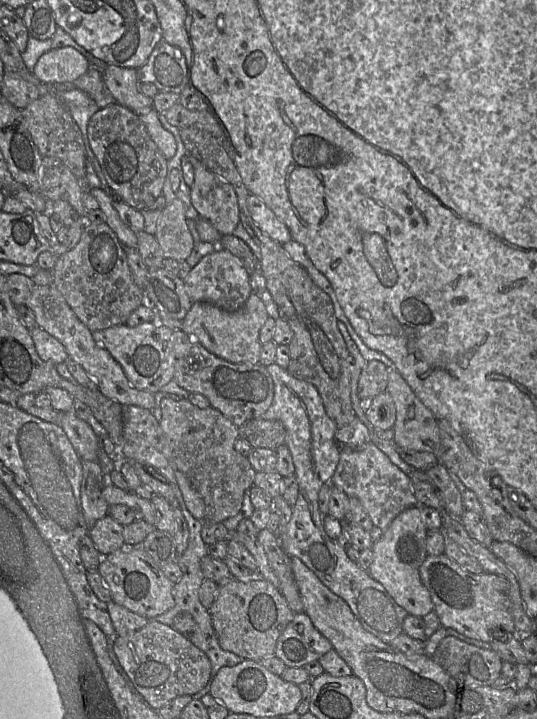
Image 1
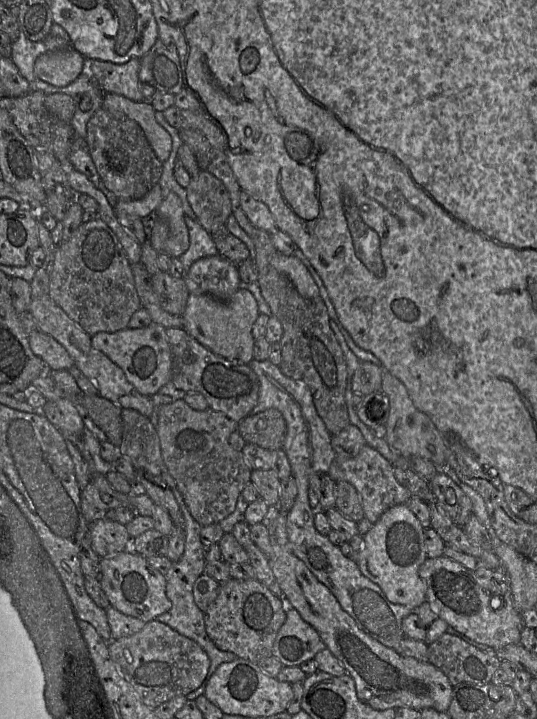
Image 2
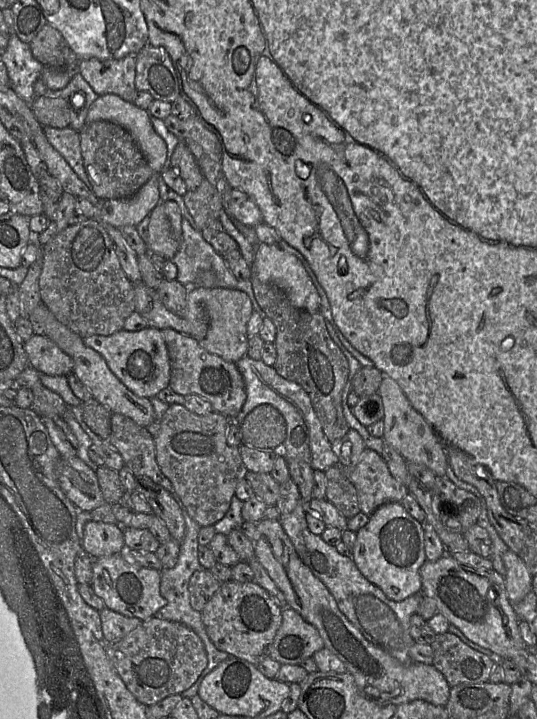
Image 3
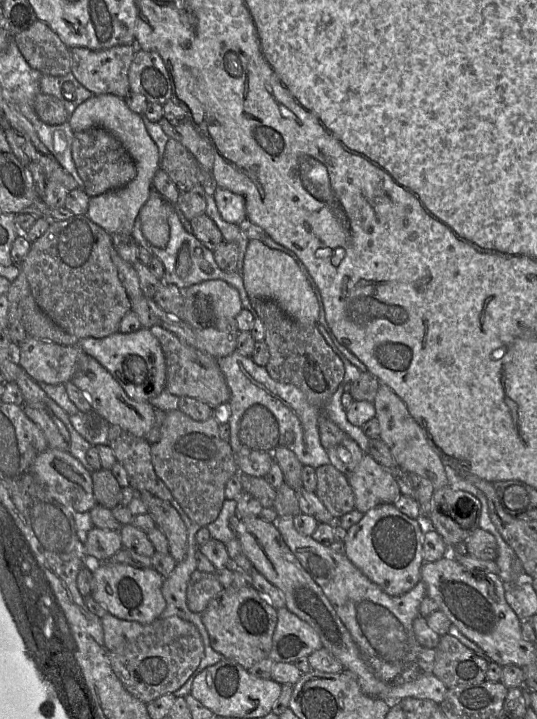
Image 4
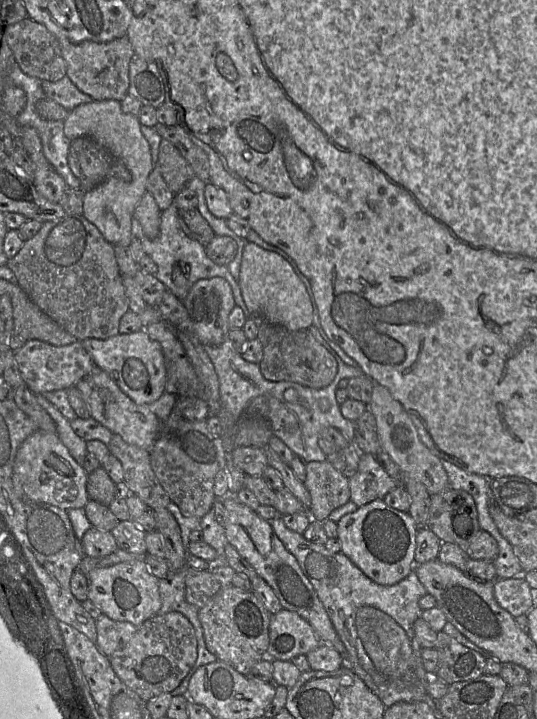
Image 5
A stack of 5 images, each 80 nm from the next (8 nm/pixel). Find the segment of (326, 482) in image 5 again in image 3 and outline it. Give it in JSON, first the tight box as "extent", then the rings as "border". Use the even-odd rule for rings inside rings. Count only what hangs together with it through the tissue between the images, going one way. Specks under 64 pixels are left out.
{"extent":[324,466,360,519],"border":[[[331,466],[324,473],[327,479],[325,499],[332,503],[346,519],[358,514],[360,508],[356,489],[345,477],[341,466]]]}

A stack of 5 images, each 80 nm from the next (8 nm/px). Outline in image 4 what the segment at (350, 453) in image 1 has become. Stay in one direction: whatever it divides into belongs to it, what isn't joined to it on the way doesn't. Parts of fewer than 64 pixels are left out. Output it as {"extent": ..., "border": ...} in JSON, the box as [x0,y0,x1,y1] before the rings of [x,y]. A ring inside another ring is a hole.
{"extent":[346,453,401,513],"border":[[[366,453],[346,477],[355,496],[355,509],[362,513],[380,504],[393,504],[401,495],[391,471]]]}

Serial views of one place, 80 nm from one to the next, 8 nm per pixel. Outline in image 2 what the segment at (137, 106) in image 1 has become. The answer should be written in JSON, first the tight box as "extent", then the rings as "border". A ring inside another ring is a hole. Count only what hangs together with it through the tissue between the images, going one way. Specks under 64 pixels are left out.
{"extent":[85,58,143,102],"border":[[[86,58],[85,75],[90,77],[104,93],[114,93],[135,102],[143,102],[138,77],[139,66],[139,59],[115,64]]]}

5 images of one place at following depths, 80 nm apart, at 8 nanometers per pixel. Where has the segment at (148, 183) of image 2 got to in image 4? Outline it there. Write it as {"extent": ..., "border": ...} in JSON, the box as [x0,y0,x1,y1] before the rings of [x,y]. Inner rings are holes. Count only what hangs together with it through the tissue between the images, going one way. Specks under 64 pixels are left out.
{"extent":[71,128,136,197],"border":[[[92,128],[75,133],[71,151],[82,189],[89,197],[123,188],[136,176],[132,157],[121,142],[105,129]]]}

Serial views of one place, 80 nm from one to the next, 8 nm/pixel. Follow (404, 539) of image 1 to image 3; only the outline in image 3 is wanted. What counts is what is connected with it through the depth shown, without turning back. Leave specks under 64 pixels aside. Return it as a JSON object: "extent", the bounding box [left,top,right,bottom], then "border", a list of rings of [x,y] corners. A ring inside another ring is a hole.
{"extent":[352,502,427,602],"border":[[[389,502],[379,506],[370,516],[367,524],[356,532],[352,549],[352,560],[361,574],[372,584],[379,587],[387,598],[401,602],[421,593],[420,568],[427,561],[424,548],[425,524],[414,519],[399,502]]]}

